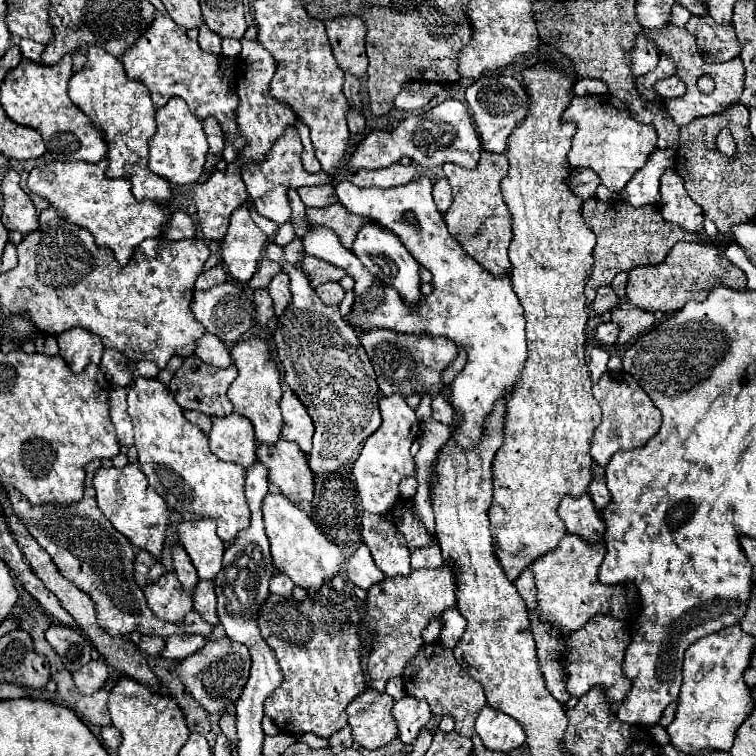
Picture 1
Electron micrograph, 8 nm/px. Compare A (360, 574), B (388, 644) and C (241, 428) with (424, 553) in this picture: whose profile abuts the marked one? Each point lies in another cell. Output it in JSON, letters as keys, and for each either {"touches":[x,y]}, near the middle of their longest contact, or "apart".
{"A":"apart","B":{"touches":[428,568]},"C":"apart"}

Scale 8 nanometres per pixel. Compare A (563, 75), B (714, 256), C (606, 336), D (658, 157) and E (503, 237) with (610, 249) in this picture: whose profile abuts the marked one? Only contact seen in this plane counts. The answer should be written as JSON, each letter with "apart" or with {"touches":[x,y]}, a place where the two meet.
{"A":{"touches":[595,242]},"B":{"touches":[669,252]},"C":"apart","D":{"touches":[634,205]},"E":"apart"}

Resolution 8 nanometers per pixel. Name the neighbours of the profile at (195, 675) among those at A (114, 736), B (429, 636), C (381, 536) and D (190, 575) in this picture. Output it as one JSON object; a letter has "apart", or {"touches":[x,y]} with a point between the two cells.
{"A":"apart","B":"apart","C":"apart","D":"apart"}

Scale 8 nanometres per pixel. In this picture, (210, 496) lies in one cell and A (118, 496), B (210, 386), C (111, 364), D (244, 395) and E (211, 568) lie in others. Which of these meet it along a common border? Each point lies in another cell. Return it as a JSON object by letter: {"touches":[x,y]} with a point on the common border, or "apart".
{"A":{"touches":[153,487]},"B":{"touches":[174,399]},"C":{"touches":[142,376]},"D":"apart","E":{"touches":[214,524]}}

